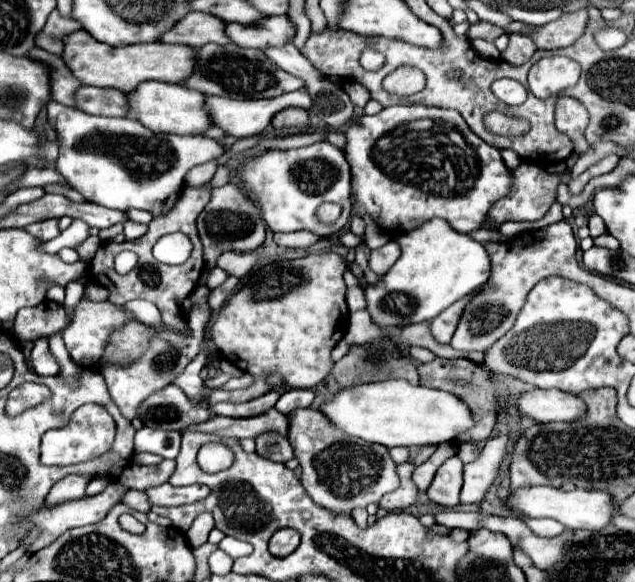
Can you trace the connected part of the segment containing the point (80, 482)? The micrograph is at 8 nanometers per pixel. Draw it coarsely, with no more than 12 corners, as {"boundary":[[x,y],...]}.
{"boundary":[[69,474],[47,494],[47,504],[85,496],[87,476]]}

